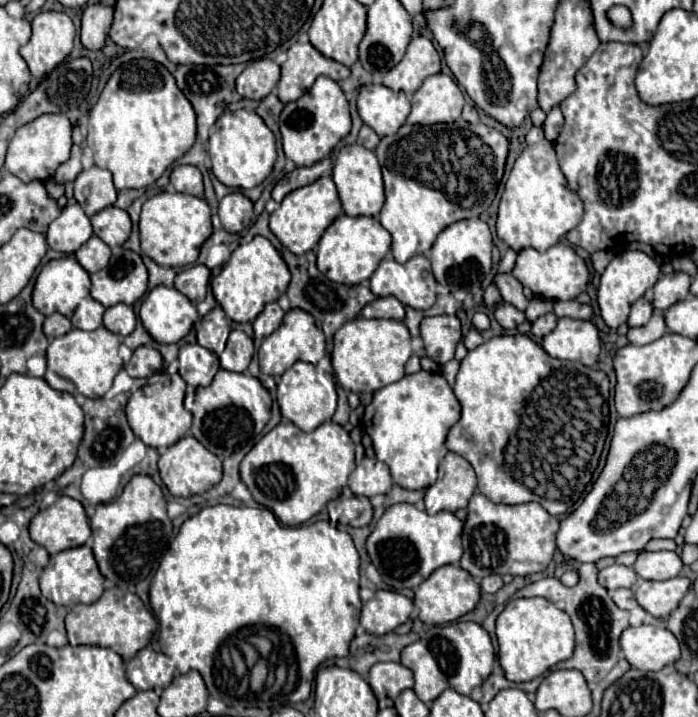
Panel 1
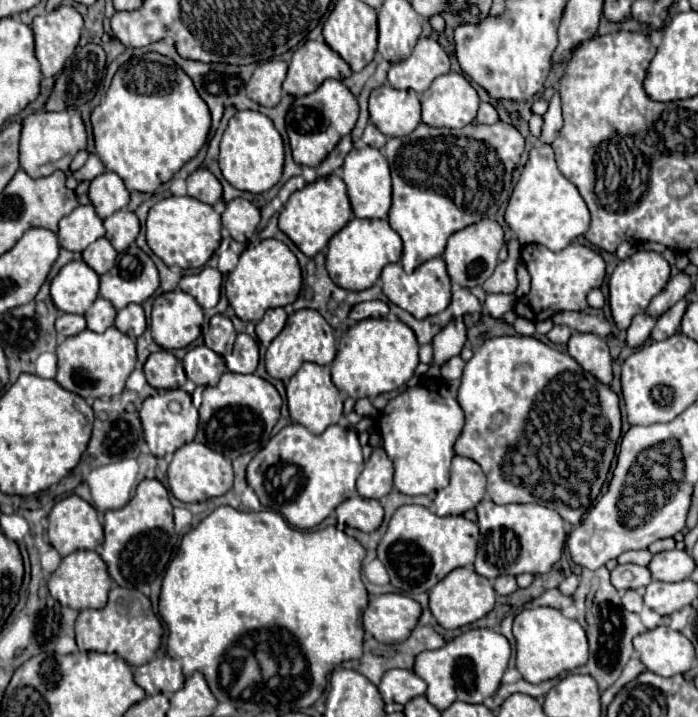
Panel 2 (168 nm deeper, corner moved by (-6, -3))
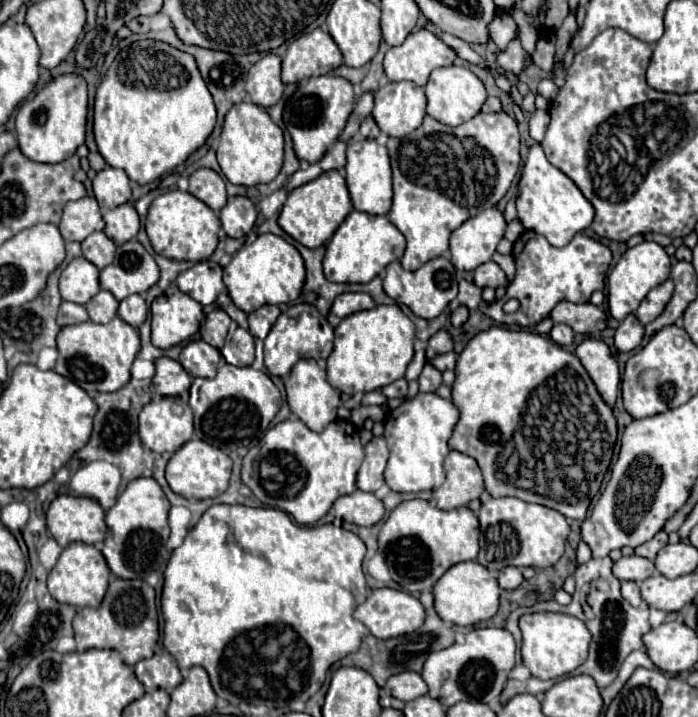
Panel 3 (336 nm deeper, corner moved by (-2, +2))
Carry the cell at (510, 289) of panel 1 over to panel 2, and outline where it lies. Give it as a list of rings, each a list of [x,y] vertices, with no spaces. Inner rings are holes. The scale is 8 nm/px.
[[[517,240],[508,244],[508,256],[505,262],[499,262],[491,278],[483,284],[485,292],[501,292],[501,294],[513,294],[517,290],[517,276],[515,276],[515,264],[517,256],[520,256],[521,245]]]

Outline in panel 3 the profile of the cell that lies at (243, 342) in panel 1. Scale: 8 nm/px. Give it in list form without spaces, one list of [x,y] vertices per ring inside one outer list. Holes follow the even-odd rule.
[[[237,327],[231,343],[227,343],[221,349],[221,354],[227,363],[237,367],[247,367],[255,359],[255,337],[247,329]]]

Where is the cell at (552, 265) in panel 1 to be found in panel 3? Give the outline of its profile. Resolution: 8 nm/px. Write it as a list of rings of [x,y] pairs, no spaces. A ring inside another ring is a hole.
[[[525,231],[513,245],[513,257],[515,257],[515,277],[507,287],[505,297],[501,297],[495,303],[483,303],[481,311],[491,317],[497,323],[505,325],[519,325],[523,329],[533,329],[537,323],[541,323],[545,317],[549,317],[551,309],[567,299],[571,303],[587,303],[593,291],[603,291],[605,287],[605,275],[613,261],[613,253],[607,245],[577,233],[573,241],[565,247],[553,247],[543,235],[535,231]],[[511,297],[517,297],[521,301],[521,309],[513,315],[503,313],[503,303]]]

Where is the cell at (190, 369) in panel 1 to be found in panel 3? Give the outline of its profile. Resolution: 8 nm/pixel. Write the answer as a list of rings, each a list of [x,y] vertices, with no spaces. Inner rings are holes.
[[[205,341],[187,343],[181,351],[179,361],[191,377],[215,377],[217,369],[225,365],[225,359],[219,349],[211,347]]]

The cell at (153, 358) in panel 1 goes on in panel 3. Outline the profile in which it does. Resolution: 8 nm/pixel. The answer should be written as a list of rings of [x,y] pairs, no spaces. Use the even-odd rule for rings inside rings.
[[[161,357],[155,361],[157,373],[151,383],[151,391],[155,395],[163,397],[179,397],[189,391],[192,384],[192,377],[185,373],[179,361],[173,361],[169,357]]]

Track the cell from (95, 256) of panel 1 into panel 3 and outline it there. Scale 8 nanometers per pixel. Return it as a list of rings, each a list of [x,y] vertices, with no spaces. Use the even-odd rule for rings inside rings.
[[[97,231],[97,233],[91,233],[81,243],[81,249],[83,249],[83,257],[85,259],[89,259],[95,267],[103,269],[103,267],[107,267],[113,261],[117,247],[103,231]]]

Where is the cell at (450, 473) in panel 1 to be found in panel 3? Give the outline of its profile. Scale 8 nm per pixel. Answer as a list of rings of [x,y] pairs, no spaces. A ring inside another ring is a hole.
[[[451,451],[445,459],[447,479],[435,489],[428,502],[439,509],[451,511],[467,505],[473,499],[479,499],[483,493],[483,477],[477,461],[465,453]]]

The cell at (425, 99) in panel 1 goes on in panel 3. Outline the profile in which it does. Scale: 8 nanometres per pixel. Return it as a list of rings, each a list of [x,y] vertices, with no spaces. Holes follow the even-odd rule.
[[[459,65],[435,69],[425,85],[425,95],[427,95],[427,115],[431,115],[439,123],[451,125],[451,127],[465,123],[467,119],[473,119],[481,111],[481,107],[487,99],[483,81],[471,69],[459,67]]]

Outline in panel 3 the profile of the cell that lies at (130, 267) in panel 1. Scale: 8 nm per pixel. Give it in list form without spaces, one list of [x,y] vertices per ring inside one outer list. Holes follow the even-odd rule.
[[[137,239],[119,245],[113,263],[101,271],[101,289],[111,291],[119,301],[133,293],[145,293],[157,281],[159,267]]]

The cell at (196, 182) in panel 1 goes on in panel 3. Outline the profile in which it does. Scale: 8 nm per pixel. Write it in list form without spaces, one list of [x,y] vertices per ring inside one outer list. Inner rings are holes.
[[[197,169],[189,177],[189,193],[207,203],[213,211],[221,211],[227,205],[225,183],[213,169]]]

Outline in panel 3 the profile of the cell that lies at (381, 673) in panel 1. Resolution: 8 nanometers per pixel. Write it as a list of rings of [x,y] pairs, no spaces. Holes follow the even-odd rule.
[[[403,671],[399,675],[389,677],[385,691],[389,691],[393,697],[401,699],[401,701],[411,701],[417,699],[421,695],[427,695],[427,683],[423,681],[423,677],[415,671]]]

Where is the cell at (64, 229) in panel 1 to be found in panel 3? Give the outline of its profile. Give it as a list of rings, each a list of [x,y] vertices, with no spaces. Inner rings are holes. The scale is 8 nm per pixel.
[[[83,197],[65,205],[59,231],[65,241],[83,241],[87,235],[105,227],[97,199]]]

